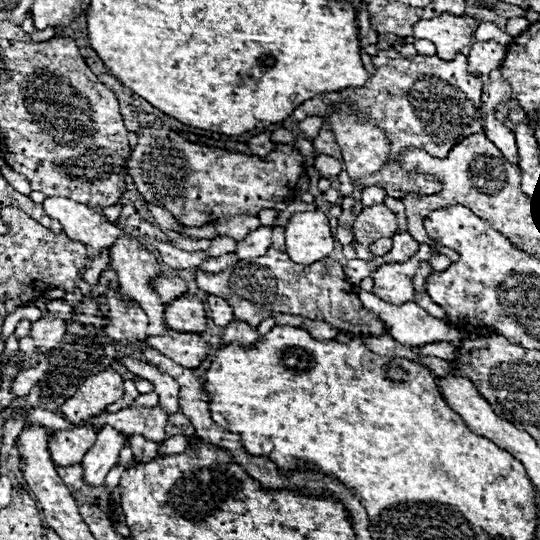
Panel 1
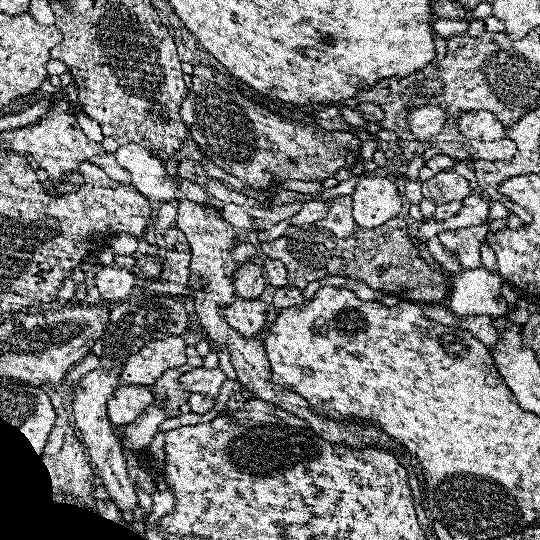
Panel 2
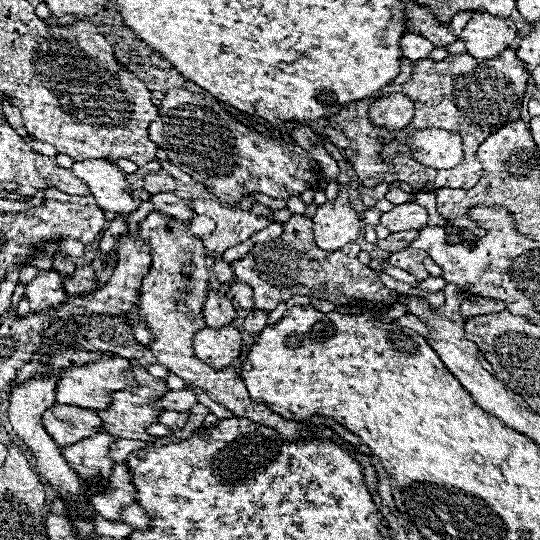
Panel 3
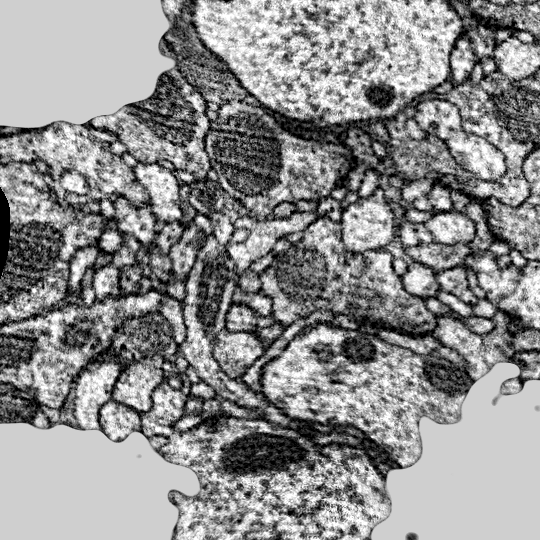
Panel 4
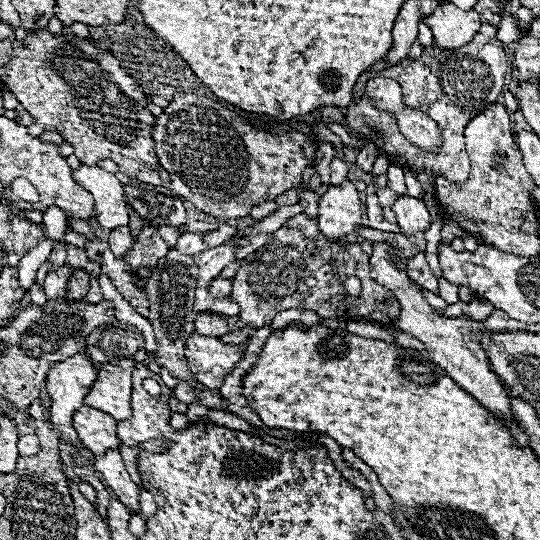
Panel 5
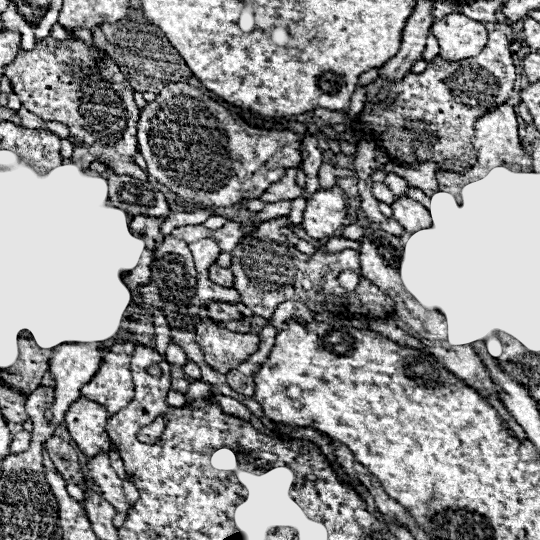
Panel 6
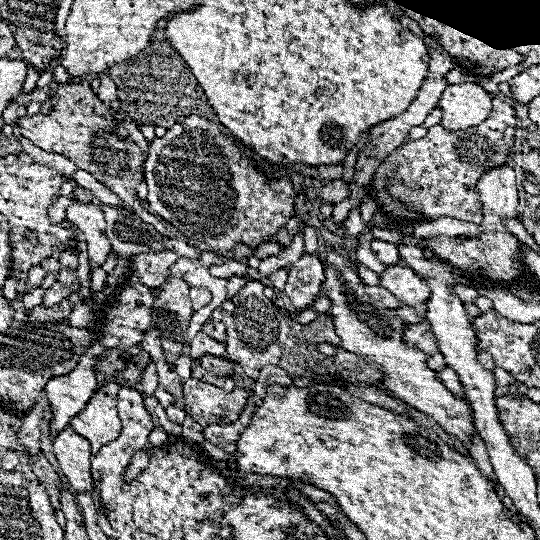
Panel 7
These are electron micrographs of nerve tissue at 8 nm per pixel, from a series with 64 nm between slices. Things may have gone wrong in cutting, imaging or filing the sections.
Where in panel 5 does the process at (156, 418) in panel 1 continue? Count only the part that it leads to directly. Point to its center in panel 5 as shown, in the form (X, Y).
(185, 392)

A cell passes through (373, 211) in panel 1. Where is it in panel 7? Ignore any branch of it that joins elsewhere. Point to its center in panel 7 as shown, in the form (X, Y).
(409, 288)

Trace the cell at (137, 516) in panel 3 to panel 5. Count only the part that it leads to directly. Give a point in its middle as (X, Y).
(148, 504)

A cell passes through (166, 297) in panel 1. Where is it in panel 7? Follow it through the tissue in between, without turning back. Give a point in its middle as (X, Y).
(217, 331)

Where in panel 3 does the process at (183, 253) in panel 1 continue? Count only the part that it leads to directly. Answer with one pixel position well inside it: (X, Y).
(203, 225)

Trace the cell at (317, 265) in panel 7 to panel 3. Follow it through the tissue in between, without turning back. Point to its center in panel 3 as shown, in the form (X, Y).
(336, 227)

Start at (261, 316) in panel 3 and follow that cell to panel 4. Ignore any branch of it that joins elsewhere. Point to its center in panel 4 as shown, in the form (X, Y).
(272, 333)

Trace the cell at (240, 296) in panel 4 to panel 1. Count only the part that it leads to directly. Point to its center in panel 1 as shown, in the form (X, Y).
(222, 314)

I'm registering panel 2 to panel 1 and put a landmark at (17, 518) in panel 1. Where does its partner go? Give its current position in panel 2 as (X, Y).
(67, 472)

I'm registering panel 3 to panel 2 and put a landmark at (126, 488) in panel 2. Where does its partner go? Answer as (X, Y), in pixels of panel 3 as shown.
(84, 506)

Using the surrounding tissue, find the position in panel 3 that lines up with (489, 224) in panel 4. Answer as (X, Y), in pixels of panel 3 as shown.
(442, 209)

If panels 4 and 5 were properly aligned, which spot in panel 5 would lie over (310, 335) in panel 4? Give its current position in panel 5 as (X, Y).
(281, 334)

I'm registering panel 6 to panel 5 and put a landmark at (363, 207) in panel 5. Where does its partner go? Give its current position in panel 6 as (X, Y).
(356, 207)

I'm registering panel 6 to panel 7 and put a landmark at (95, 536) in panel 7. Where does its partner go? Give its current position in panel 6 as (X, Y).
(117, 502)

